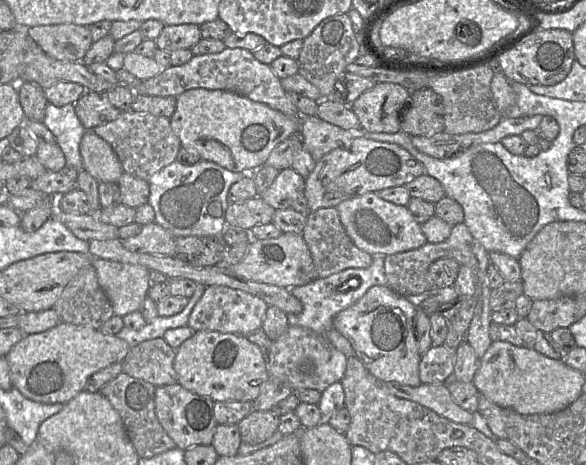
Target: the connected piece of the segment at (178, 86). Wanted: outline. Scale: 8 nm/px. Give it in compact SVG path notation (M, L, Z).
M225 48L219 53L195 55L187 63L170 66L158 75L143 80L133 88L137 95L158 97L177 97L195 88L230 91L252 101L266 104L288 117L300 117L295 106L287 98L280 79L273 73L270 65L257 61L252 52L241 48Z

